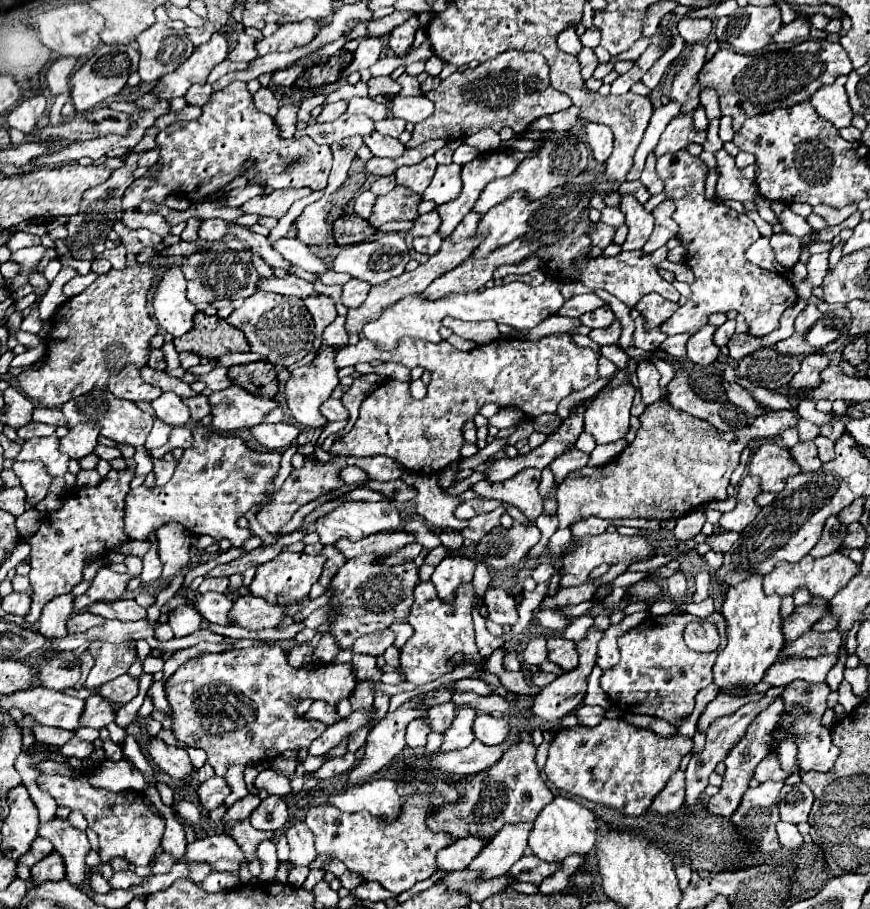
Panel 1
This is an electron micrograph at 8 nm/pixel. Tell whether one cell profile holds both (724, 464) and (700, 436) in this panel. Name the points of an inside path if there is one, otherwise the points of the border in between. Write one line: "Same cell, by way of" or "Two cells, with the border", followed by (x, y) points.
Same cell, by way of (717, 449)

